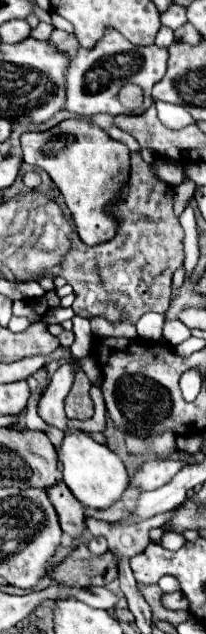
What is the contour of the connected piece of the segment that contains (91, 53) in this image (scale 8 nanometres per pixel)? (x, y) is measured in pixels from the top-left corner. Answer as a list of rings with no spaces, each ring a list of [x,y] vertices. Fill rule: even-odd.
[[[108,28],[94,48],[78,50],[76,56],[72,58],[68,74],[66,74],[64,110],[80,114],[80,116],[94,116],[100,112],[108,112],[114,116],[116,114],[142,114],[152,104],[152,98],[150,98],[152,86],[160,82],[162,76],[166,74],[166,60],[168,60],[166,48],[160,48],[156,44],[134,46],[118,30]],[[126,82],[138,84],[144,90],[144,104],[136,112],[126,112],[124,106],[118,102],[118,90]]]

